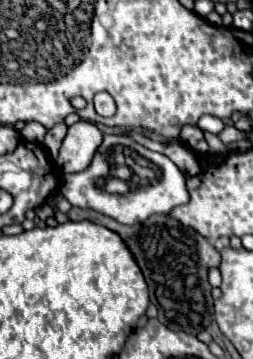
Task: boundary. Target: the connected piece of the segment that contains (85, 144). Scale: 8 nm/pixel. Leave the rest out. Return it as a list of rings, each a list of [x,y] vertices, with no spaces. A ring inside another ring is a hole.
[[[78,121],[68,129],[66,139],[62,141],[60,153],[58,153],[58,167],[62,173],[78,173],[84,171],[90,165],[90,159],[94,157],[94,151],[102,143],[100,129],[90,121]]]

